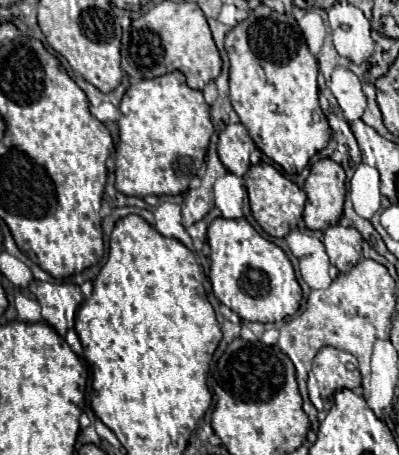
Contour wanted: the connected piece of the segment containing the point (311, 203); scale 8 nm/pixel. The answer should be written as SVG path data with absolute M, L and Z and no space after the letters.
M330 158L318 160L310 168L310 176L304 182L306 208L304 222L306 228L324 232L336 226L342 216L344 196L346 196L346 176L340 164Z

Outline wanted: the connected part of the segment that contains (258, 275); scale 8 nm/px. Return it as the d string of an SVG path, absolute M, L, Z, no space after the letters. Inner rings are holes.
M216 218L208 226L208 244L212 248L210 282L214 296L244 322L282 322L298 310L302 290L288 256L276 244L262 238L246 218Z

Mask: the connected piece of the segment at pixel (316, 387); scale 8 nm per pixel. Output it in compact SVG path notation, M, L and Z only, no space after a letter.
M324 346L312 364L308 373L308 395L319 411L327 411L332 405L333 396L340 388L358 388L360 372L358 360L344 350Z

